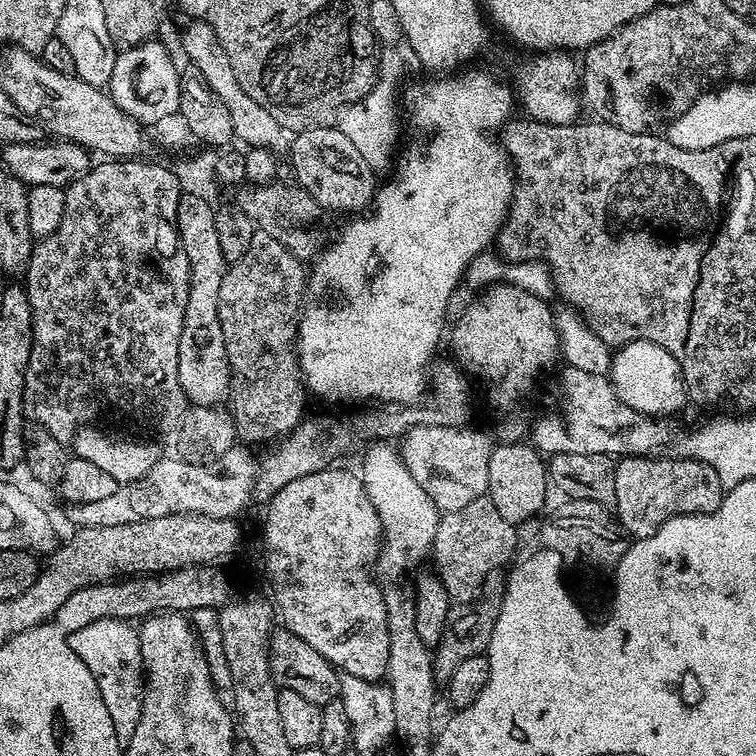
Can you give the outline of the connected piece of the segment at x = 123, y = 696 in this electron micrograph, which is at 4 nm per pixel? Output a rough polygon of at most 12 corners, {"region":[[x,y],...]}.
{"region":[[104,617],[71,633],[118,734],[131,734],[146,676],[140,633]]}

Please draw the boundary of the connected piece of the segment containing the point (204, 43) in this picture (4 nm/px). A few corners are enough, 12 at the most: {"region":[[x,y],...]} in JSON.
{"region":[[212,25],[182,34],[188,61],[230,113],[233,135],[287,153],[283,126],[242,91]]}

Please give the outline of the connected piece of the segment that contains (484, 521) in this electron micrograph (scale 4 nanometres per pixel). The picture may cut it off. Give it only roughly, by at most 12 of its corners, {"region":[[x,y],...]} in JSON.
{"region":[[487,495],[438,522],[430,560],[460,606],[506,565],[517,525]]}

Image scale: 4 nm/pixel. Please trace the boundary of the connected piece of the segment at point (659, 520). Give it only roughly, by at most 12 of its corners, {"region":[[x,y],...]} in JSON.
{"region":[[625,455],[614,511],[632,538],[725,495],[706,462]]}

